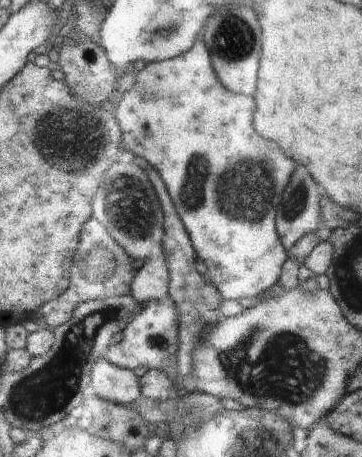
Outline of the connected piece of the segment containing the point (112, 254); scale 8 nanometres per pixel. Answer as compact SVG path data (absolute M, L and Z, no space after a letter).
M90 218L81 233L80 247L77 251L72 269L70 289L64 295L49 301L40 309L40 316L54 328L72 321L75 311L89 301L110 297L122 297L132 294L137 269L134 269L134 258L114 239L113 232L101 220Z

